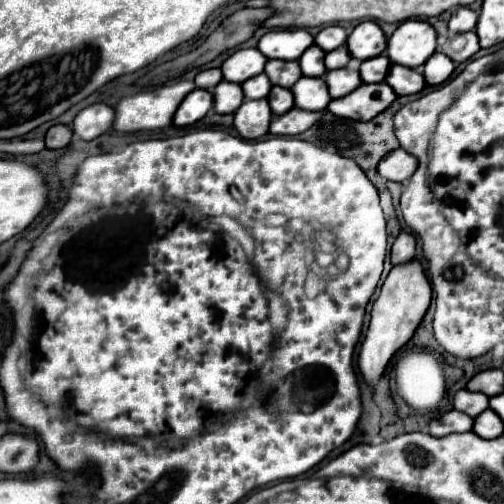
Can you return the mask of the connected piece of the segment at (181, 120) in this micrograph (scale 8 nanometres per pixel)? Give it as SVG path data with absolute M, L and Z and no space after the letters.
M195 89L179 105L179 109L173 117L173 125L177 125L177 127L193 125L195 121L203 119L211 107L213 107L213 95L205 89Z

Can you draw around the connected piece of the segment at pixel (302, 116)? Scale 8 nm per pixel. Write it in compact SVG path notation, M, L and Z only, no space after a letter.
M291 109L283 115L275 115L271 121L271 133L273 135L299 135L303 131L307 131L311 125L315 125L315 121L319 121L323 117L323 113L327 113L327 109L319 111L319 113L307 113L303 109Z

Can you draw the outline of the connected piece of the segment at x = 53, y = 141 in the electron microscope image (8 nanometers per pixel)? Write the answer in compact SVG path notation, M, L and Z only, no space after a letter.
M53 125L47 131L45 145L47 149L63 149L71 143L71 137L73 137L73 129L69 125Z

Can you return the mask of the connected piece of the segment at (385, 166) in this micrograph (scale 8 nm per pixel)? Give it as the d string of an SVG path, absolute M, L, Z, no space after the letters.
M401 147L385 155L377 167L379 175L385 181L395 181L395 183L405 183L415 173L415 169L417 169L417 159Z

